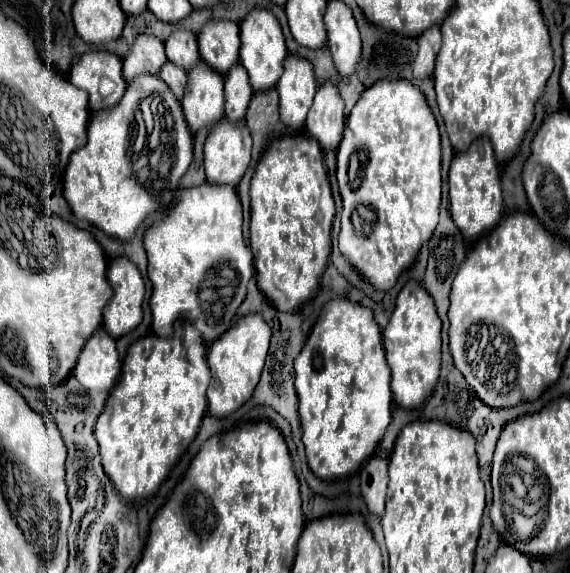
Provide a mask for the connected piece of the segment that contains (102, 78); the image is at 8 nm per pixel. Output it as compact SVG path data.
M88 52L70 70L70 82L90 96L90 110L112 108L126 90L122 60L110 52Z

